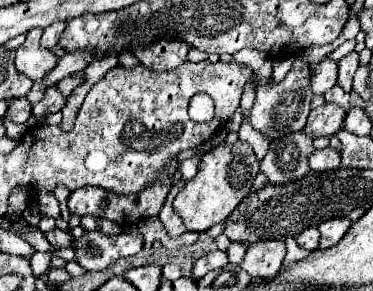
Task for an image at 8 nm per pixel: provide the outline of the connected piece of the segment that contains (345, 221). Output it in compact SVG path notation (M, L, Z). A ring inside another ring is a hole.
M331 218L331 220L321 222L317 226L319 232L321 232L319 248L331 248L331 246L335 246L345 236L345 232L349 230L349 226L351 226L349 218Z

